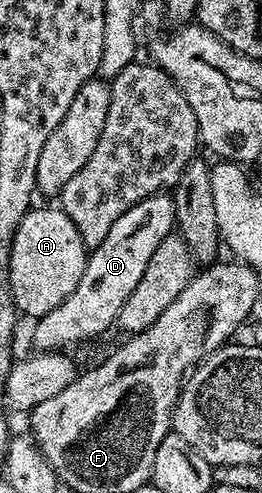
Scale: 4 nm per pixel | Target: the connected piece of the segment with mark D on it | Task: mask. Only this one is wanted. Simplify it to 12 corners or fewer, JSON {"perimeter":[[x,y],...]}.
{"perimeter":[[169,193],[140,200],[89,251],[76,292],[33,323],[58,352],[113,327],[175,229]]}

